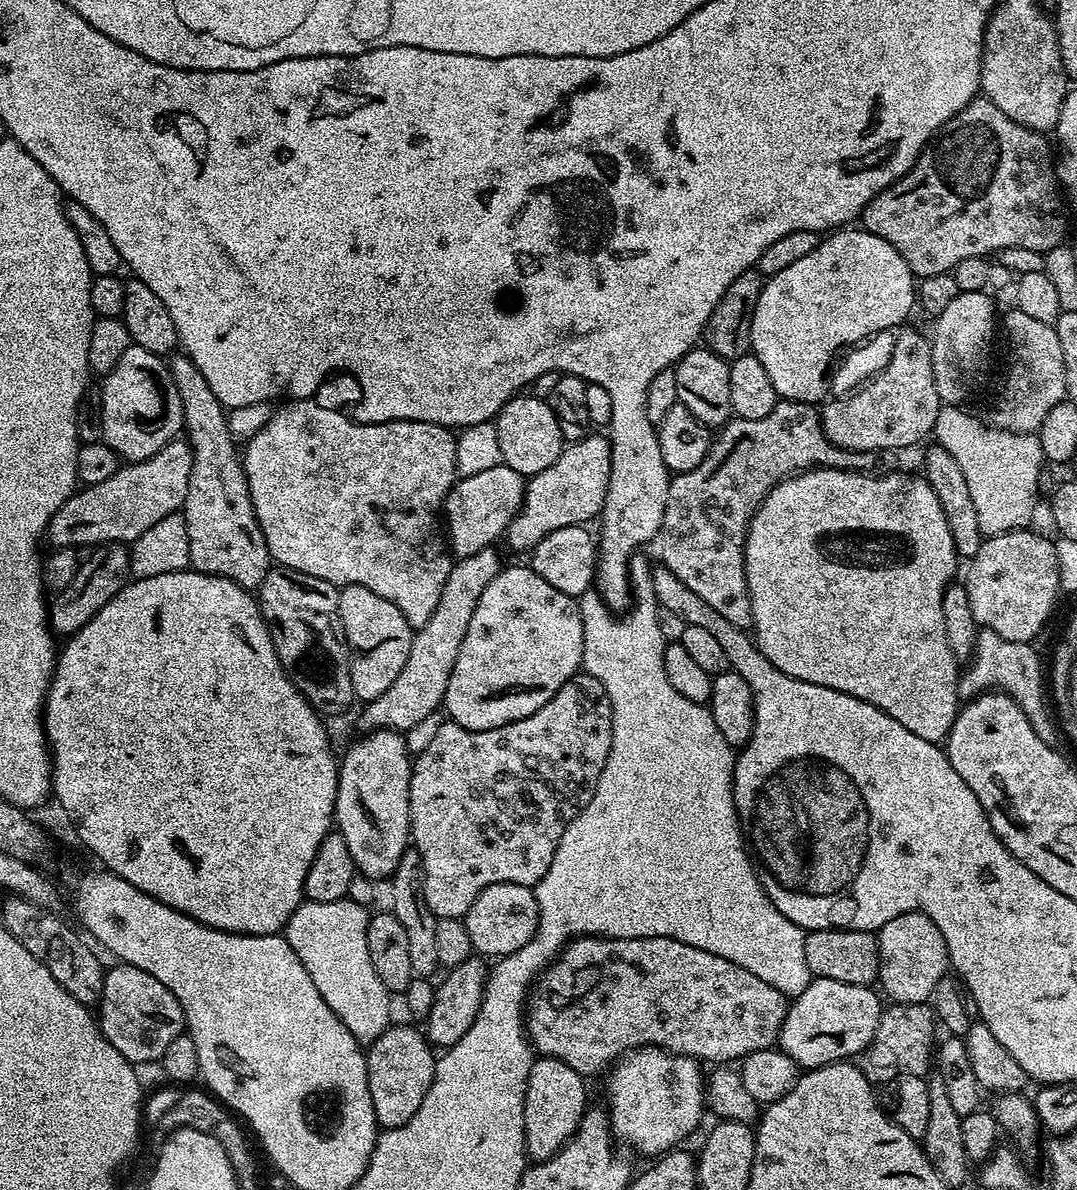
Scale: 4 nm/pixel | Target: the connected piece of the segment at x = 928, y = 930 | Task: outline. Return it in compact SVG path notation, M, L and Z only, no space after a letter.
M921 912L898 914L878 929L880 942L879 987L889 1001L898 1004L922 1004L931 1001L932 991L950 968L942 930Z

